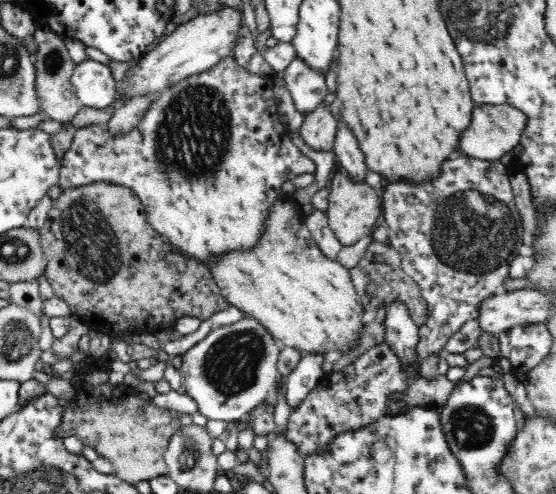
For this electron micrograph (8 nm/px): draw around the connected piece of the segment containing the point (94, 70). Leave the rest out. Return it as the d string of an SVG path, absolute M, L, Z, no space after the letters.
M84 60L73 68L70 85L82 106L102 110L117 97L116 82L109 68L95 60Z

